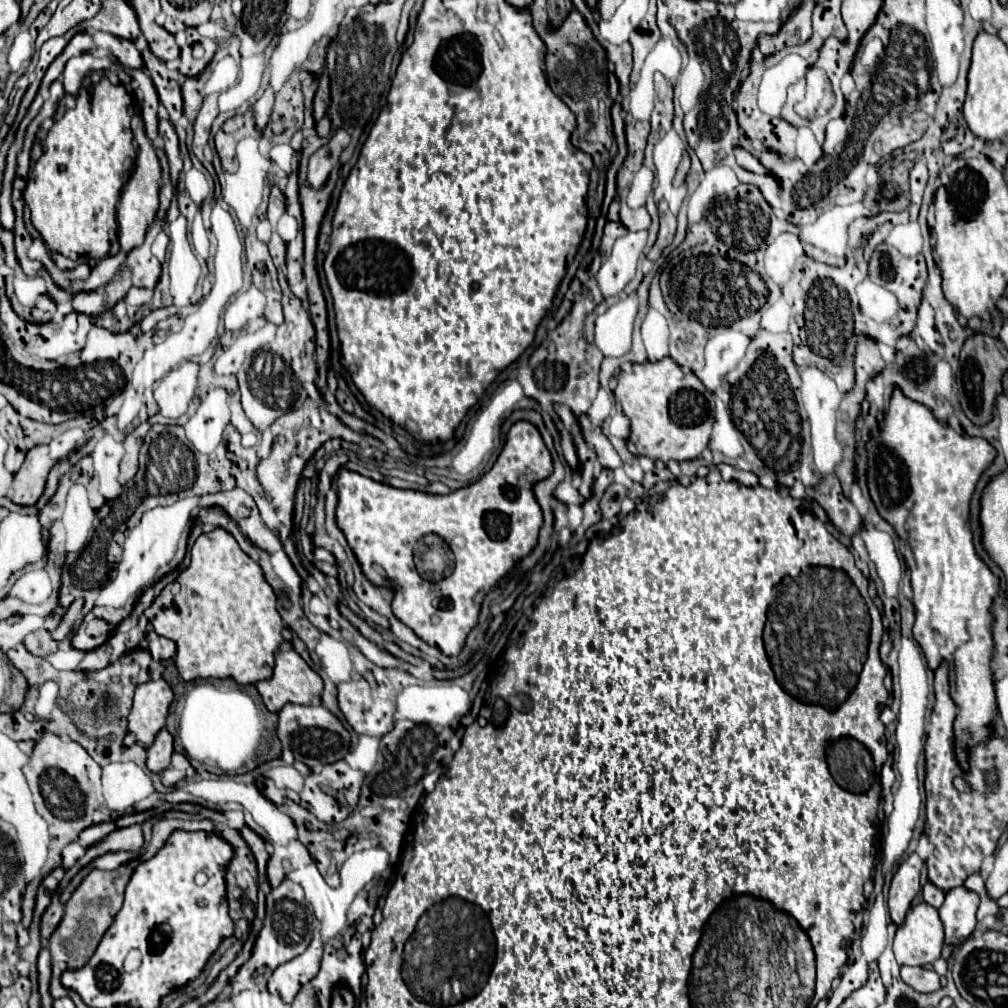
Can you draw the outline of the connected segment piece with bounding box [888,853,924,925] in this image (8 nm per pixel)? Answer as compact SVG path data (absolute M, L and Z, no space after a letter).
M912 853L908 855L896 869L890 891L888 891L888 907L890 907L890 917L896 925L900 925L906 917L908 907L912 905L914 895L920 889L920 869L924 861Z

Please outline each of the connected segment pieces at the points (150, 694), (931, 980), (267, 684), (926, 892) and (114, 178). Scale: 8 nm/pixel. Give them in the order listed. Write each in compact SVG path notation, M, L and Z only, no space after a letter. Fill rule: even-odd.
M164 679L148 681L136 687L134 705L128 715L128 731L136 735L138 743L150 747L156 733L166 727L166 717L174 693Z
M904 965L900 969L900 975L902 979L914 987L916 991L920 993L932 993L936 989L940 989L940 977L934 969L926 969L926 967L910 967L910 965Z
M284 647L276 655L274 675L268 681L256 683L268 711L278 713L286 703L310 705L322 695L322 679L310 665L292 649Z
M926 881L926 885L922 887L922 897L924 897L926 903L930 903L932 907L938 909L942 905L942 901L944 901L944 891L938 889L938 887L934 887L934 883Z
M102 77L100 83L94 87L94 95L88 95L88 91L80 89L76 107L66 111L64 117L58 119L50 129L46 143L42 147L42 157L34 165L28 185L24 189L24 201L30 209L32 225L40 233L50 251L58 251L64 257L70 257L72 261L76 261L78 257L102 259L108 255L110 241L118 229L116 205L120 201L120 193L126 185L126 179L130 179L134 171L136 149L132 145L134 137L130 129L132 115L134 101L130 93L122 85L116 87L106 77ZM60 165L66 167L64 173L58 171Z

